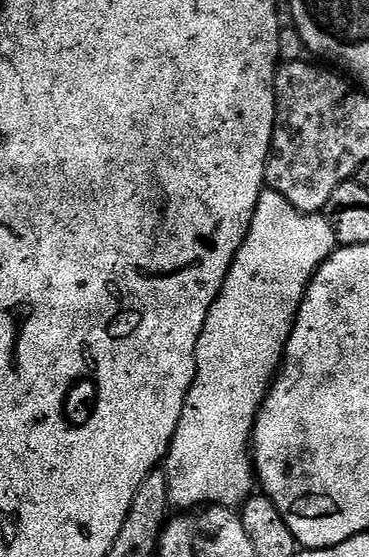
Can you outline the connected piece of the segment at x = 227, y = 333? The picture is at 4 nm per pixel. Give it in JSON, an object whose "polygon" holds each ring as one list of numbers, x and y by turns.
{"polygon":[[265,188,258,199,250,231,222,283,218,299,214,299,214,307,210,307,210,315,206,315,206,327,202,327,196,348,196,378,186,395,178,431,162,465,168,477,168,499,175,508,177,505,177,510,195,511,209,505,240,507,253,496,254,457,250,446,256,416,280,372,284,348,308,285,321,263,337,248,338,242,327,217,298,211,282,195]]}

